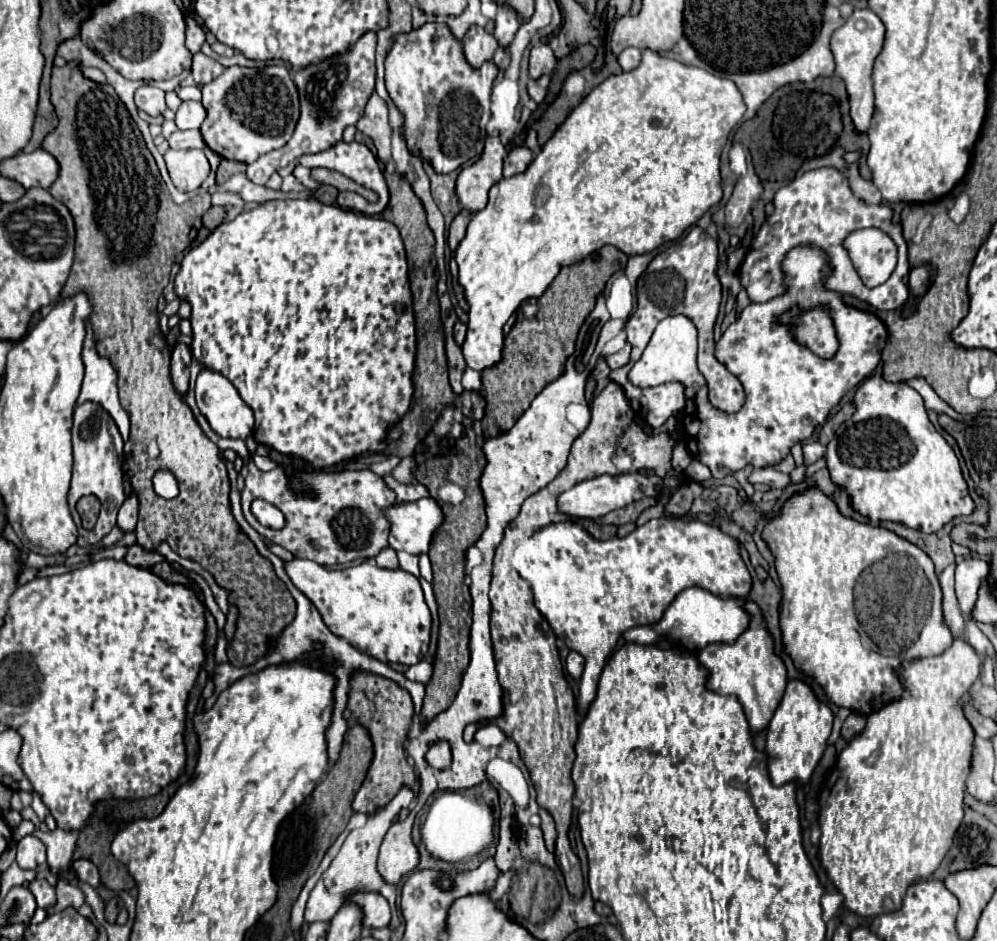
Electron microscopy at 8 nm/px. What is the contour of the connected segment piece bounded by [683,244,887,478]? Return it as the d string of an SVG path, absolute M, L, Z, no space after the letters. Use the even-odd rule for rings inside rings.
M801 244L791 248L787 256L783 258L783 272L787 276L787 292L783 296L775 296L775 300L767 302L751 302L743 314L725 330L721 340L715 344L715 356L729 372L733 372L739 382L745 388L745 404L739 412L735 414L725 414L719 408L711 406L707 396L701 396L701 392L691 392L687 398L687 406L683 410L683 428L685 428L685 444L687 450L695 460L705 464L713 478L725 478L727 474L733 474L737 470L743 470L745 466L753 468L765 468L765 466L775 466L781 460L787 458L791 448L807 438L811 438L813 430L823 424L835 404L853 390L859 382L863 382L879 364L881 360L881 350L887 342L887 328L885 324L869 312L857 310L843 302L841 292L828 291L824 288L823 282L831 274L831 266L827 264L827 254L819 252L819 248L811 248L809 244ZM823 305L831 310L831 318L835 322L837 338L841 342L839 352L833 360L821 360L817 358L809 348L793 342L789 328L781 328L777 324L777 316L791 306L801 306L801 308L813 308L813 306Z

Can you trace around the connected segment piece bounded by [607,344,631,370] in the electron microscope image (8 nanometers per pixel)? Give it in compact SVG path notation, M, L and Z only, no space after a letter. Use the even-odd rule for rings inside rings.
M627 344L621 352L617 352L617 354L609 356L609 358L607 358L607 364L609 364L609 368L611 368L611 370L621 368L621 366L625 366L625 364L629 362L629 356L631 356L631 346Z

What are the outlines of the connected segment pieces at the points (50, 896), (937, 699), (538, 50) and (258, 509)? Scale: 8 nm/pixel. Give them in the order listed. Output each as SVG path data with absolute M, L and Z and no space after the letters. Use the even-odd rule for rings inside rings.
M35 878L35 880L29 884L29 890L33 892L39 908L49 910L51 906L55 906L55 902L57 902L57 898L55 898L55 888L53 888L47 880Z
M955 638L953 646L947 648L941 656L927 658L927 660L905 662L903 668L901 668L901 680L903 680L903 686L905 686L903 698L897 700L897 702L891 702L891 704L883 706L879 712L873 712L867 718L865 730L857 738L853 738L847 744L847 748L839 754L837 768L835 768L837 778L831 784L829 802L827 802L827 806L819 814L819 826L821 826L821 837L819 840L819 854L821 856L819 858L821 858L823 868L827 870L827 876L831 878L833 886L843 896L843 906L849 912L855 912L855 914L867 918L867 916L877 916L877 914L883 914L883 912L895 912L895 910L899 910L901 904L903 904L905 890L913 882L917 882L917 880L931 878L931 874L939 868L943 856L947 854L947 850L949 850L949 846L953 842L953 836L955 836L955 832L957 832L957 828L959 828L959 824L963 820L963 794L965 794L965 782L967 782L967 778L971 774L971 758L973 758L973 728L971 728L971 724L967 722L967 718L963 714L961 698L977 682L979 670L981 670L981 658L975 654L975 650L965 640L959 640L959 638ZM875 752L879 752L879 758L869 766L867 758L871 754L875 754Z
M539 44L535 48L531 48L531 56L529 56L529 76L533 80L537 80L543 74L551 74L555 68L557 60L553 56L553 50L547 44Z
M255 500L255 502L251 504L251 512L253 512L253 516L255 516L263 526L267 526L267 528L279 530L279 528L285 526L285 516L281 514L281 510L277 510L273 504L269 504L269 502L265 502L265 500Z

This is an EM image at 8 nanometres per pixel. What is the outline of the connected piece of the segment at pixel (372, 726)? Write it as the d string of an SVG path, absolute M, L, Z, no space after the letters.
M359 672L351 680L351 704L347 704L347 718L363 724L373 738L375 758L363 786L353 800L355 812L373 814L393 800L403 786L413 788L417 782L417 772L413 766L409 766L403 752L403 740L407 738L413 724L413 702L409 692L395 682L369 672Z

